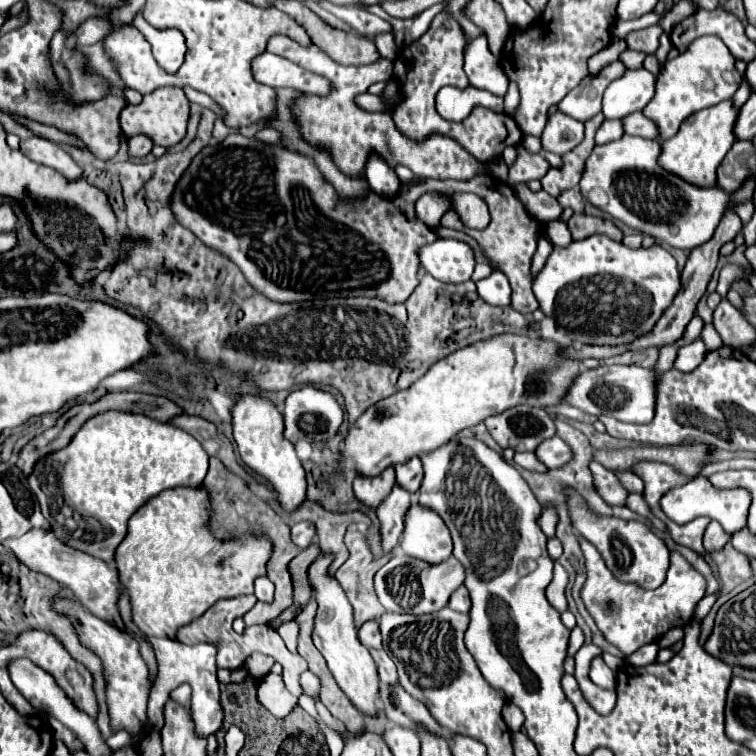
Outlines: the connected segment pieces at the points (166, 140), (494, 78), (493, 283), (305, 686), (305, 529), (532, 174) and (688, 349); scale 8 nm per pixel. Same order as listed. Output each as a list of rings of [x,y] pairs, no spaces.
[[[160,87],[144,95],[140,105],[126,105],[126,109],[120,113],[120,126],[130,137],[146,133],[152,137],[156,145],[172,147],[184,139],[188,129],[188,119],[190,119],[190,101],[184,95],[184,91],[180,87]]]
[[[482,35],[468,41],[464,51],[464,71],[472,87],[490,91],[498,97],[506,95],[509,81],[500,69],[500,61],[490,53],[488,41]]]
[[[494,271],[488,279],[478,281],[478,295],[490,305],[498,305],[498,307],[510,305],[510,283],[506,275]]]
[[[304,671],[300,675],[300,685],[302,685],[302,693],[316,701],[316,697],[320,693],[320,679],[312,671]]]
[[[302,521],[302,523],[296,523],[292,527],[292,541],[296,545],[300,545],[302,549],[306,549],[312,543],[312,537],[314,535],[316,535],[316,527],[310,521]]]
[[[516,145],[516,161],[510,165],[508,183],[516,185],[516,183],[528,183],[532,179],[542,179],[548,169],[550,165],[542,153],[534,155],[528,153],[522,145]]]
[[[696,339],[694,343],[690,343],[690,345],[686,345],[686,347],[682,347],[678,351],[674,367],[680,369],[680,371],[684,371],[684,373],[690,373],[690,371],[694,371],[704,361],[706,353],[708,353],[708,349],[706,349],[704,341]]]

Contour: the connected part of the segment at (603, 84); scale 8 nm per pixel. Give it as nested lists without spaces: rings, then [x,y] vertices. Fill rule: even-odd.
[[[620,61],[610,63],[608,67],[604,67],[598,75],[594,77],[586,77],[576,89],[572,89],[560,103],[558,109],[568,113],[570,117],[578,119],[578,121],[588,121],[592,119],[596,113],[600,113],[600,105],[602,105],[602,93],[604,89],[618,77],[622,77],[626,71],[624,65],[620,65]]]

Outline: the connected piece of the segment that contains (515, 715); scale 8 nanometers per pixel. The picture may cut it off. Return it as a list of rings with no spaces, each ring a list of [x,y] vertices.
[[[514,703],[504,705],[502,717],[504,717],[504,721],[512,733],[518,733],[522,729],[522,711]]]

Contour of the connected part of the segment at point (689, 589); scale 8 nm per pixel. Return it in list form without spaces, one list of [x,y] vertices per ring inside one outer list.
[[[576,535],[580,541],[580,549],[586,559],[588,577],[584,587],[580,589],[580,597],[592,615],[596,627],[602,631],[608,643],[616,645],[626,657],[632,655],[646,643],[658,641],[664,633],[674,627],[686,627],[694,619],[694,609],[698,601],[706,595],[706,579],[678,553],[670,553],[670,567],[666,571],[666,581],[652,591],[640,589],[640,585],[616,581],[614,573],[608,571],[602,555],[596,547],[584,537]]]

